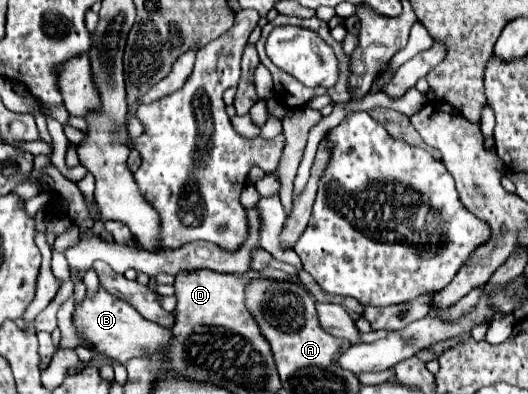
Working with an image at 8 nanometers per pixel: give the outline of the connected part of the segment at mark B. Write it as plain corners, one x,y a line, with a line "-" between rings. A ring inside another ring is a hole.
83,282
74,285
76,311
72,315
72,325
76,335
88,341
88,345
92,345
94,349
98,349
98,353
106,353
108,357
126,363
132,357
150,357
152,353
156,353
156,349
168,345
168,341
172,339
170,329
146,321
132,305
122,299
114,299
102,285
92,297
85,297
85,294
86,286

